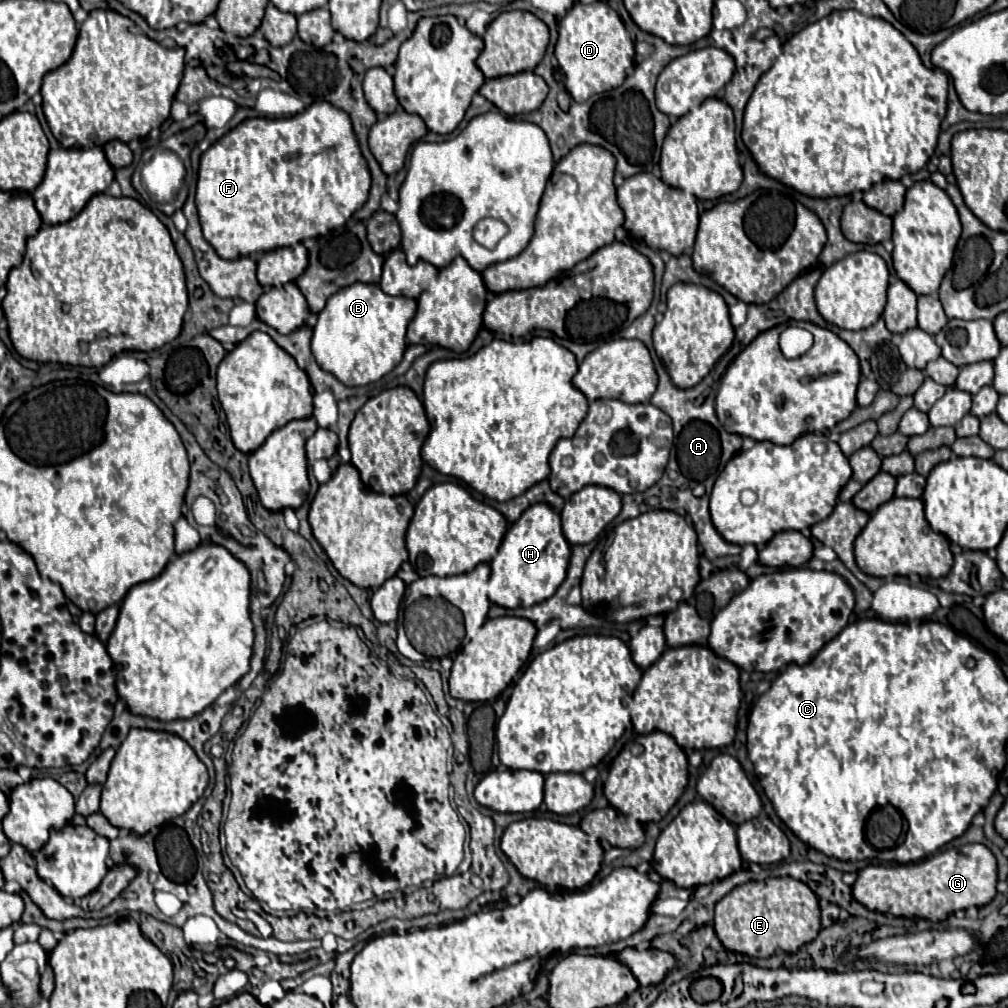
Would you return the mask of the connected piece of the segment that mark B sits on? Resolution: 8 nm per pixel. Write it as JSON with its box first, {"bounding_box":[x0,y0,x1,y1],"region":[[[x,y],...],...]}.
{"bounding_box":[311,283,417,387],"region":[[[355,283],[351,287],[345,287],[337,291],[333,297],[329,297],[325,309],[317,315],[317,325],[313,327],[313,339],[311,339],[311,353],[321,365],[321,369],[333,373],[343,385],[349,387],[363,387],[373,381],[379,381],[383,375],[393,371],[407,347],[407,325],[413,319],[413,313],[417,311],[417,301],[407,297],[391,297],[381,291],[379,285],[367,285],[367,283]]]}

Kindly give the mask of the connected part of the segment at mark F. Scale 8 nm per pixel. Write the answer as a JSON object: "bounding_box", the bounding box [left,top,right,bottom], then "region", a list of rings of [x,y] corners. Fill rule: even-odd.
{"bounding_box":[195,101,371,259],"region":[[[317,101],[293,117],[247,119],[213,143],[201,155],[195,203],[205,241],[221,259],[237,259],[285,245],[297,245],[303,239],[325,235],[341,227],[365,205],[369,187],[371,175],[349,115],[327,101]]]}

